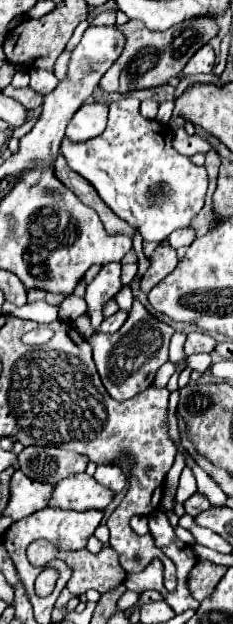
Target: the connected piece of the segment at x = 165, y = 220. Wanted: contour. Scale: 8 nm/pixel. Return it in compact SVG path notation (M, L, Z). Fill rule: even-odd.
M125 97L109 105L107 129L87 143L71 143L65 139L61 143L61 153L65 155L69 167L83 175L99 193L99 197L111 207L111 211L135 227L145 241L163 241L169 233L185 229L191 225L195 215L201 211L207 193L207 171L195 165L189 157L175 151L171 145L171 127L145 119L139 115L139 99Z

